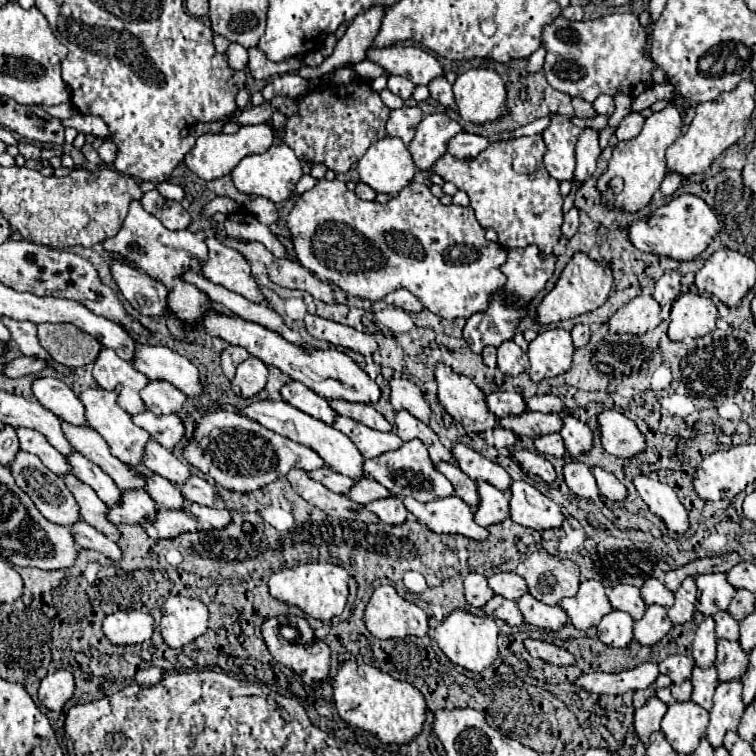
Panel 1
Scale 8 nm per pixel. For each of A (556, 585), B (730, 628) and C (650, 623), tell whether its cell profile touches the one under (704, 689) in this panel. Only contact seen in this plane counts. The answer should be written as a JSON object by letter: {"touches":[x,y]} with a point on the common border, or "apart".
{"A":"apart","B":"apart","C":"apart"}

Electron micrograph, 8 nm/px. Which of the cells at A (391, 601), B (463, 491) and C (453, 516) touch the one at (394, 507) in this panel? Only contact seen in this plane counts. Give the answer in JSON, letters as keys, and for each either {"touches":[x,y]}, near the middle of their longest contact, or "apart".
{"A":"apart","B":"apart","C":{"touches":[405,507]}}

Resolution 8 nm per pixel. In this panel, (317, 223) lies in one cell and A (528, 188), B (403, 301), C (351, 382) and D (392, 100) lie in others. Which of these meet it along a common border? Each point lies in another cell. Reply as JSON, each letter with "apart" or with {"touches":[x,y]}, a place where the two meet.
{"A":{"touches":[475,217]},"B":{"touches":[409,291]},"C":"apart","D":"apart"}

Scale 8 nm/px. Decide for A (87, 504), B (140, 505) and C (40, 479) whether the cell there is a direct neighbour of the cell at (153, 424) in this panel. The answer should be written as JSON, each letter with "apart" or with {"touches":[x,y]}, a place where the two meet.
{"A":"apart","B":"apart","C":"apart"}

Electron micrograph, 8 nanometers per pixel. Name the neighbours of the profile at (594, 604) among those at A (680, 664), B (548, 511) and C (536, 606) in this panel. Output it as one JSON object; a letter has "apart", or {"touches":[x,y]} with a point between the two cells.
{"A":"apart","B":"apart","C":{"touches":[565,612]}}

